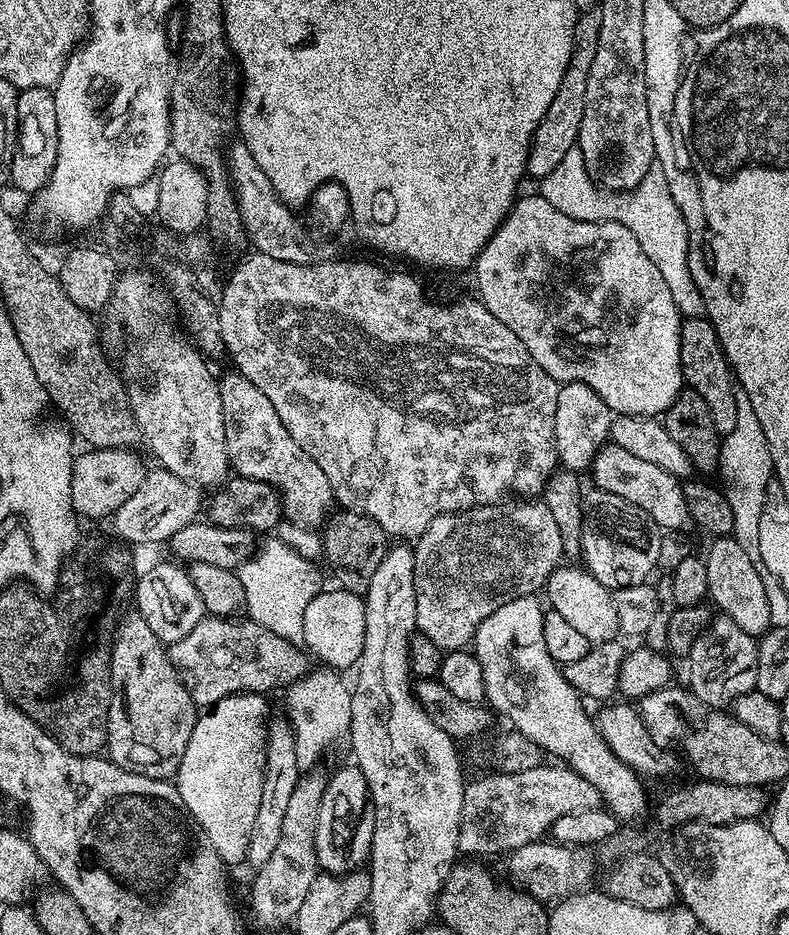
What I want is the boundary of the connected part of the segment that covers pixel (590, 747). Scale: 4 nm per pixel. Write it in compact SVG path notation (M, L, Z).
M535 595L512 599L494 610L493 614L488 615L476 627L472 652L482 666L485 701L498 716L504 716L515 731L525 734L526 738L537 743L547 755L556 756L555 759L562 761L580 777L594 784L603 805L617 821L632 822L645 812L648 804L646 792L641 784L643 781L628 764L621 762L606 746L593 717L588 716L582 706L584 702L580 694L566 682L561 667L550 658L542 633L544 608L536 599L538 598Z

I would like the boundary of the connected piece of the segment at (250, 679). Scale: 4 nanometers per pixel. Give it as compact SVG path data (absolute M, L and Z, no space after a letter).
M205 615L203 620L186 634L186 638L176 640L167 649L168 661L174 666L176 676L186 686L190 698L198 706L211 706L230 695L241 692L271 694L275 688L287 689L289 684L309 673L310 656L301 647L290 644L284 638L264 629L249 618L225 618Z

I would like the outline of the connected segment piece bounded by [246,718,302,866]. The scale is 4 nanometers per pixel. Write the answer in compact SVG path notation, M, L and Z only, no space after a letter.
M286 718L267 721L268 739L265 742L265 766L262 778L262 800L258 807L258 816L251 831L247 863L252 866L265 864L278 847L278 838L282 838L282 818L286 815L286 806L294 786L300 781L302 769L298 766L298 754L294 754L294 730Z

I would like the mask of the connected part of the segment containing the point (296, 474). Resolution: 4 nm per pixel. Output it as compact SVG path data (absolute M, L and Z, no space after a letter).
M229 370L219 377L222 394L222 418L226 426L226 450L231 471L237 476L245 476L258 482L266 482L280 495L283 519L298 526L319 529L326 517L333 511L332 487L322 474L322 466L310 458L290 438L290 430L282 426L278 410L270 406L270 398L250 382L241 372Z

